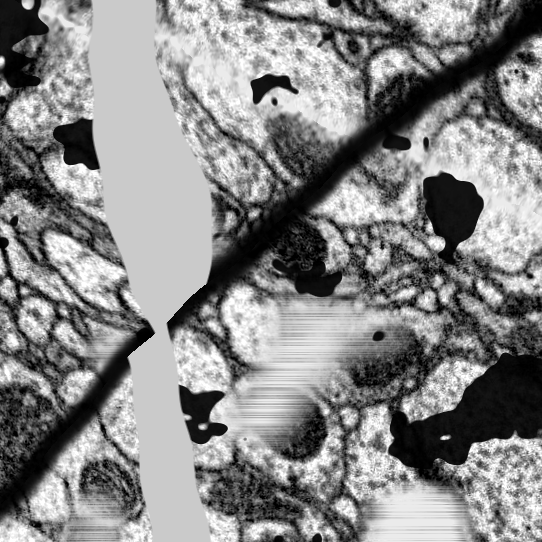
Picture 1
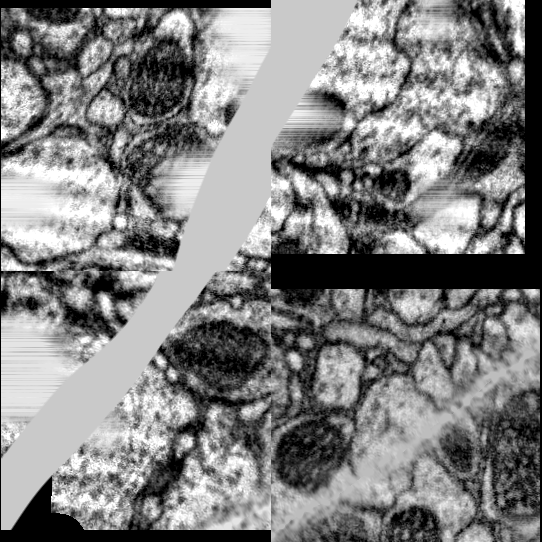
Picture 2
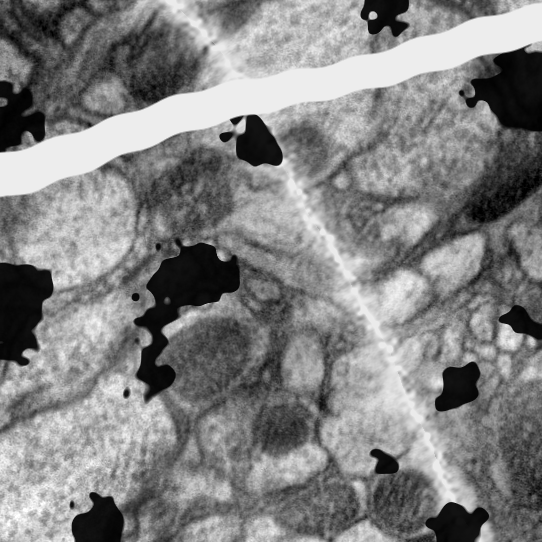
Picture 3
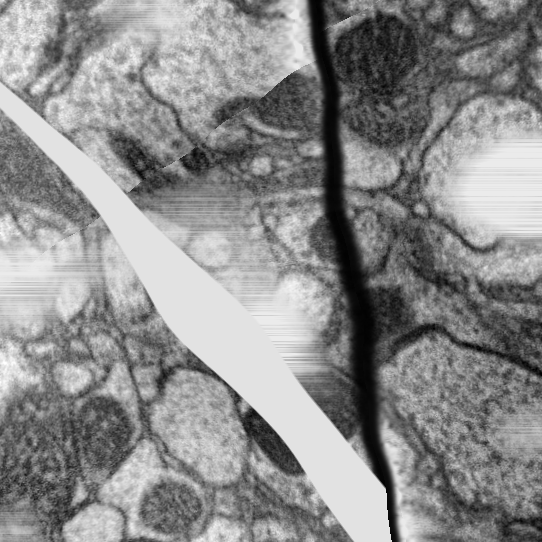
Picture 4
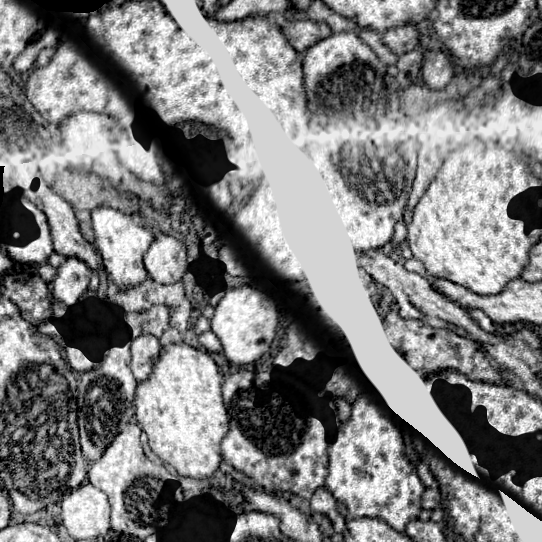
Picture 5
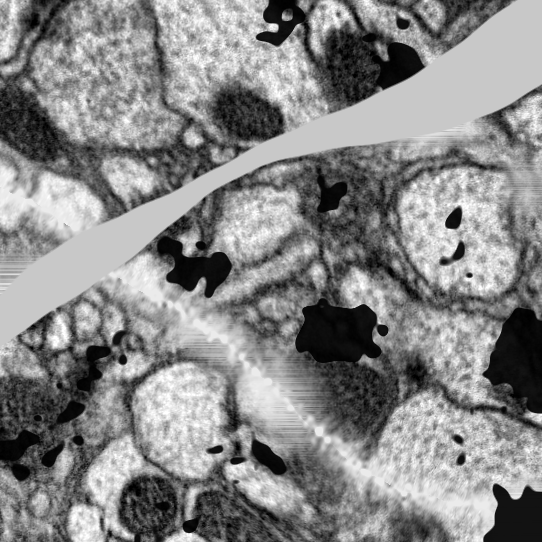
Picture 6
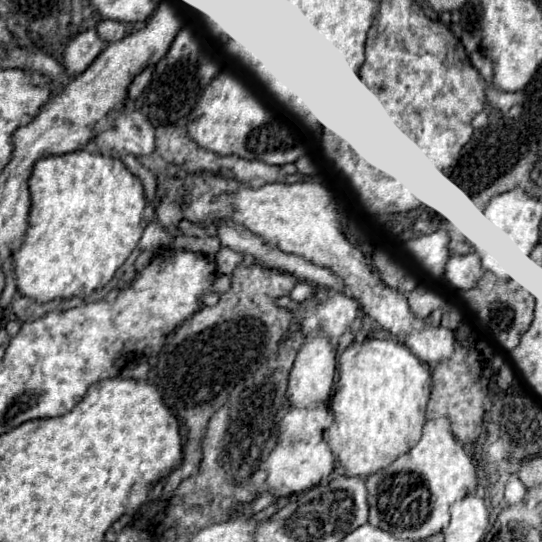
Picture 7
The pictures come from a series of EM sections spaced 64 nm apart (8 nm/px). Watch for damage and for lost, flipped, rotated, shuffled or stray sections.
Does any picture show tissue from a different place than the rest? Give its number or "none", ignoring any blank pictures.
none

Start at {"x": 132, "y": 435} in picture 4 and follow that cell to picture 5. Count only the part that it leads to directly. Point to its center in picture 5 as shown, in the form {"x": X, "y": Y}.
{"x": 106, "y": 398}

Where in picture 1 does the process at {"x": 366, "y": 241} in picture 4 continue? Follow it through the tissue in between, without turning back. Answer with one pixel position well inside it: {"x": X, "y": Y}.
{"x": 380, "y": 255}

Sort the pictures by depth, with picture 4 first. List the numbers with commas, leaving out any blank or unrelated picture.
4, 5, 1, 2, 3, 6, 7

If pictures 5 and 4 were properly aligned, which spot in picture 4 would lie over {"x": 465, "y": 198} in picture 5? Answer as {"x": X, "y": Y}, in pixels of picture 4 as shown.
{"x": 479, "y": 141}

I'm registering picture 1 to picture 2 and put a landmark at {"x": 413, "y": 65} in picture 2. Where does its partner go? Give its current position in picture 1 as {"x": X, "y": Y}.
{"x": 186, "y": 83}

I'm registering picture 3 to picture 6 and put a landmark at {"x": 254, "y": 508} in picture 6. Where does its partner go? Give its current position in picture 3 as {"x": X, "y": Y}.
{"x": 301, "y": 488}

